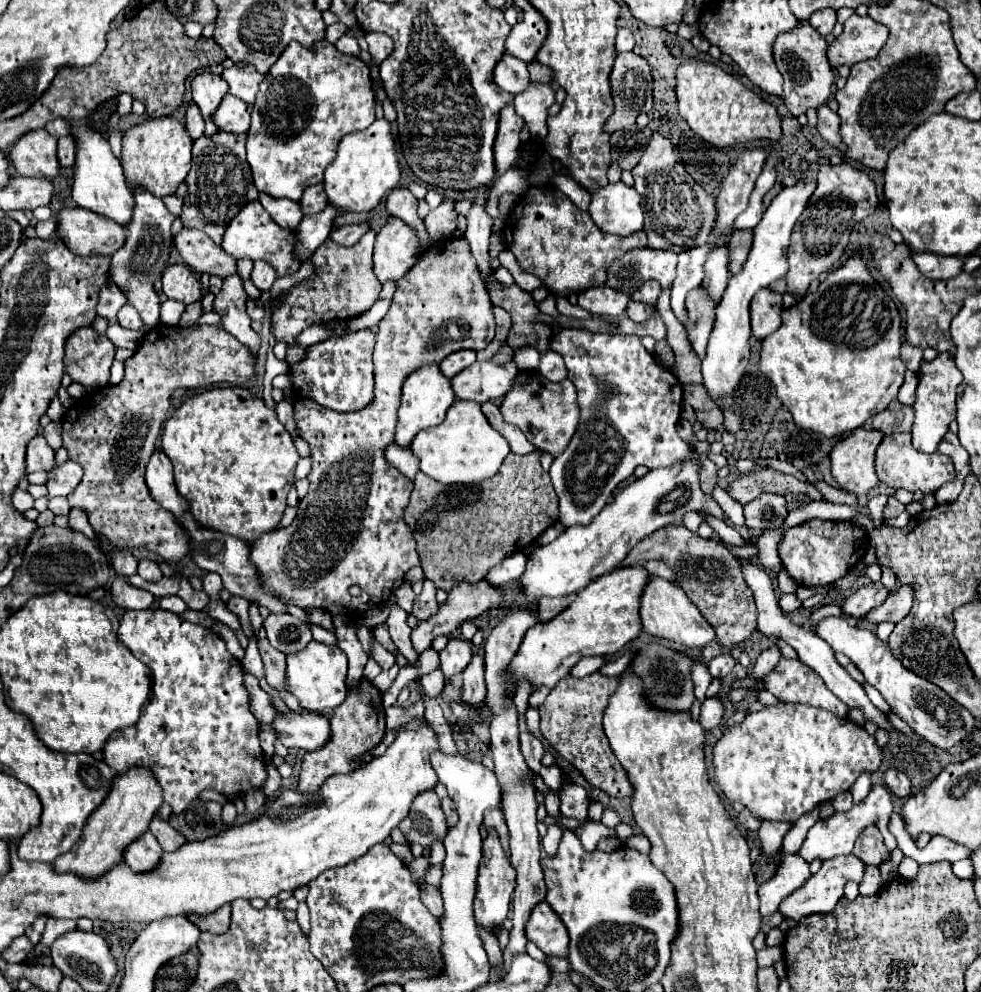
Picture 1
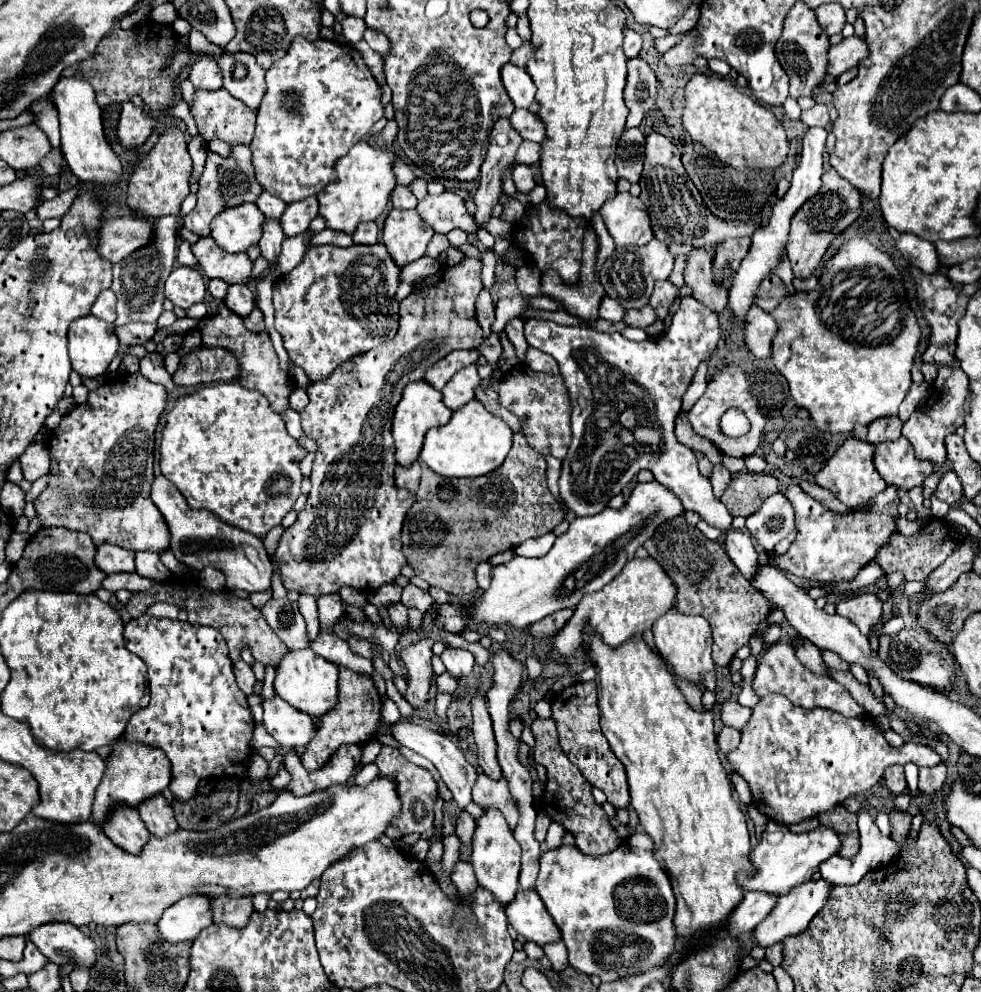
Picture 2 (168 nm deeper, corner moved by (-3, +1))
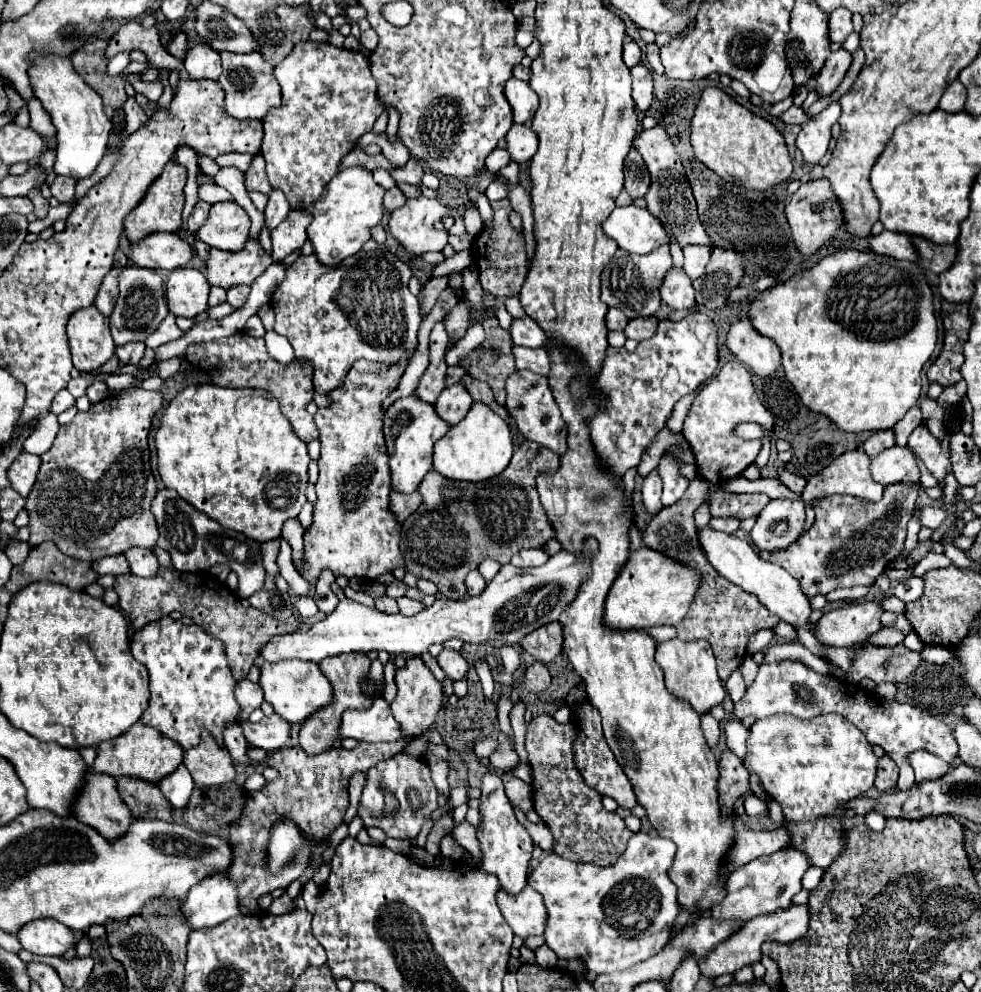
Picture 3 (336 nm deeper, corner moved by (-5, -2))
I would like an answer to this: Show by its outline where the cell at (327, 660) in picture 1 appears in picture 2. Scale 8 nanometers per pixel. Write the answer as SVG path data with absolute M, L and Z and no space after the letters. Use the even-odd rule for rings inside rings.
M310 647L290 651L276 667L274 689L280 697L284 697L284 701L290 701L296 709L312 713L312 717L322 717L326 711L338 705L338 665L316 655Z

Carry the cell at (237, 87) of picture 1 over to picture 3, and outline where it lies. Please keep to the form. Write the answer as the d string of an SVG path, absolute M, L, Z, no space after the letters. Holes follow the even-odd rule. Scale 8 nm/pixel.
M258 52L252 54L222 54L222 74L218 78L222 90L226 92L224 110L236 120L264 120L268 110L280 106L280 86L274 78L274 66L268 64Z

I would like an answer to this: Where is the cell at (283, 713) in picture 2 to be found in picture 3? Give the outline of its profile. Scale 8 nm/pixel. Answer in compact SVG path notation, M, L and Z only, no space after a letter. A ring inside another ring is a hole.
M276 714L264 718L258 724L242 722L242 728L248 744L254 748L262 748L266 752L274 752L290 740L290 724L286 724L286 720L282 720Z

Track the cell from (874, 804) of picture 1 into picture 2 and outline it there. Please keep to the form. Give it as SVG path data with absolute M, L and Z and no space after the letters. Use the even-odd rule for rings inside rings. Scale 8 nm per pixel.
M768 821L760 843L750 853L756 873L752 877L748 877L746 873L740 873L738 881L746 891L766 891L772 895L784 895L788 893L788 889L792 889L792 885L800 885L812 879L820 863L838 855L840 847L842 847L840 835L832 827L820 825L808 833L792 833L786 825Z

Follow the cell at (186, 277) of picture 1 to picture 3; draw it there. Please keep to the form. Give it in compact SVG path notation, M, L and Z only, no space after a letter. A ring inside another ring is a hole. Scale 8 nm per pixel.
M176 268L166 282L166 302L174 316L194 318L208 308L210 282L202 270Z

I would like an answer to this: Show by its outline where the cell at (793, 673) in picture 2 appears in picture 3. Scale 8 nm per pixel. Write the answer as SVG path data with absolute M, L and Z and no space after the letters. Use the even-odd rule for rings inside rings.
M778 662L778 664L762 664L758 670L756 680L748 686L744 698L734 704L734 718L742 720L746 716L754 716L756 720L768 718L772 714L792 714L802 720L816 718L820 714L840 714L858 726L870 744L878 744L884 752L896 762L900 768L898 790L910 790L914 786L914 772L908 762L908 756L916 750L928 750L942 760L952 764L958 756L958 744L952 730L938 718L930 716L928 712L902 704L902 702L888 702L878 698L874 692L864 690L862 686L850 686L844 680L834 676L824 676L812 672L808 666L800 662Z

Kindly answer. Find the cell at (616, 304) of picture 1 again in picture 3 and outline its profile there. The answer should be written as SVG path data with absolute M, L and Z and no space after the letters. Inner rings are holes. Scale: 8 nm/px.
M610 308L606 314L606 324L608 324L608 330L624 332L628 320L626 320L626 316L622 316L622 312L618 312L618 308Z

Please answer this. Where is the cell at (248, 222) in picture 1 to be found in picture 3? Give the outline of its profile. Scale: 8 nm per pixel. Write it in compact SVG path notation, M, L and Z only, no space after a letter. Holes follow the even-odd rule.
M232 202L212 204L206 222L198 228L196 238L210 248L238 252L250 232L250 218L242 206Z

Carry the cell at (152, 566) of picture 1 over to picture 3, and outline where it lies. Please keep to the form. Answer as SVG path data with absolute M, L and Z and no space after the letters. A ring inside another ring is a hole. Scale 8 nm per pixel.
M130 548L126 554L126 560L130 564L130 572L136 576L154 576L158 572L158 560L152 554L152 550L146 548Z

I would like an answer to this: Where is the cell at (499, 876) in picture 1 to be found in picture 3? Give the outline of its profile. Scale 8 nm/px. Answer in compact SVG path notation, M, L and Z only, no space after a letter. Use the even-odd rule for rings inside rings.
M488 772L484 776L484 780L482 780L480 814L482 814L482 822L478 826L478 840L480 840L482 854L484 854L482 868L486 872L494 874L500 880L500 886L508 894L518 894L526 886L528 862L532 858L534 842L532 842L528 830L516 820L512 804L510 804L510 800L504 794L504 784L494 772Z

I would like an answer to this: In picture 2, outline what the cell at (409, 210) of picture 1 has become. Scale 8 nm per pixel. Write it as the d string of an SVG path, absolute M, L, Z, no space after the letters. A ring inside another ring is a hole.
M396 185L396 189L392 191L392 205L396 209L416 209L418 199L414 197L414 193L408 187Z

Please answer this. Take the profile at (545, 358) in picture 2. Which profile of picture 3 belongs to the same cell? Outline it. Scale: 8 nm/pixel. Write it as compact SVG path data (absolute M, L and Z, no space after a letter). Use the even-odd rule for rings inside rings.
M514 346L512 354L514 354L518 370L532 370L534 374L548 376L550 358L548 358L548 354L546 354L544 348L532 350L532 348L524 348L524 346Z

